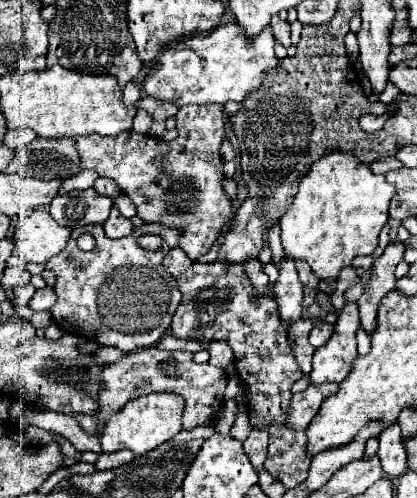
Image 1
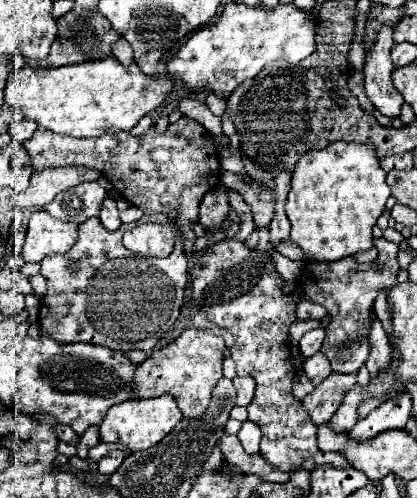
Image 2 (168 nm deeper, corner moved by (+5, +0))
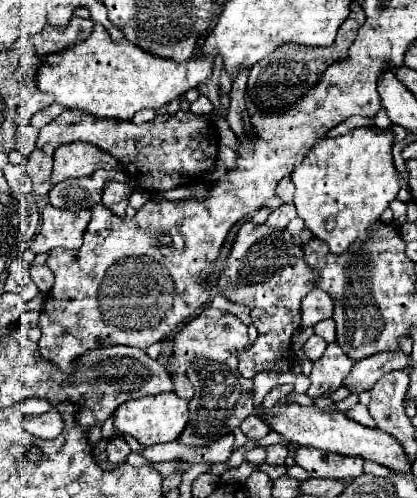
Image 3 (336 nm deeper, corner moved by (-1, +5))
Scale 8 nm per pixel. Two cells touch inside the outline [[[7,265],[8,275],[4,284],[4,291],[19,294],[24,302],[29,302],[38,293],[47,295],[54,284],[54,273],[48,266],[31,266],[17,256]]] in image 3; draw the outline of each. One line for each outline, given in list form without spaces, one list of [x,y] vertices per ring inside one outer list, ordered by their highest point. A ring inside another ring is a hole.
[[[17,256],[7,265],[8,275],[4,291],[19,294],[24,302],[29,302],[38,296],[38,288],[31,280],[30,267],[21,256]]]
[[[31,266],[30,267],[31,280],[36,284],[38,291],[47,295],[52,289],[54,284],[54,273],[48,268],[48,266]]]

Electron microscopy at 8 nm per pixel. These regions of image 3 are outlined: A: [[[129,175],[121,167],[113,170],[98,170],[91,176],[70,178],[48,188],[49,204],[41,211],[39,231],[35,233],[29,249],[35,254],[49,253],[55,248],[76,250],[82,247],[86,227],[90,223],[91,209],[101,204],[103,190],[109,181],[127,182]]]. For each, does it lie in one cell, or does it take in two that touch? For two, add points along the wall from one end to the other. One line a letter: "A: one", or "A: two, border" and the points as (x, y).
A: two, border (49, 203), (72, 211), (79, 209), (90, 210)

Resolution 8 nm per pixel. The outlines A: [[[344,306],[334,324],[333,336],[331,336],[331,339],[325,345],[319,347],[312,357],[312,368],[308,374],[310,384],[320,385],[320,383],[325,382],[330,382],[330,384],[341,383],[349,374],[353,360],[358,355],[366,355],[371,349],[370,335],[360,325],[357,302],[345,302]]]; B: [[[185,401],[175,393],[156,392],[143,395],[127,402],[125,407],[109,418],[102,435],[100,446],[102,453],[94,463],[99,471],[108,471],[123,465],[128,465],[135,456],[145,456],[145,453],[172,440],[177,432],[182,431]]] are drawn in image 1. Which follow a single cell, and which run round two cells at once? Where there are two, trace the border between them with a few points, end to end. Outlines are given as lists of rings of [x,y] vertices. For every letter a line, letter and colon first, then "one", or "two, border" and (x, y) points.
A: two, border (360, 325), (354, 334), (356, 352), (358, 354)
B: two, border (102, 453), (112, 452), (120, 448), (128, 448), (136, 455)

